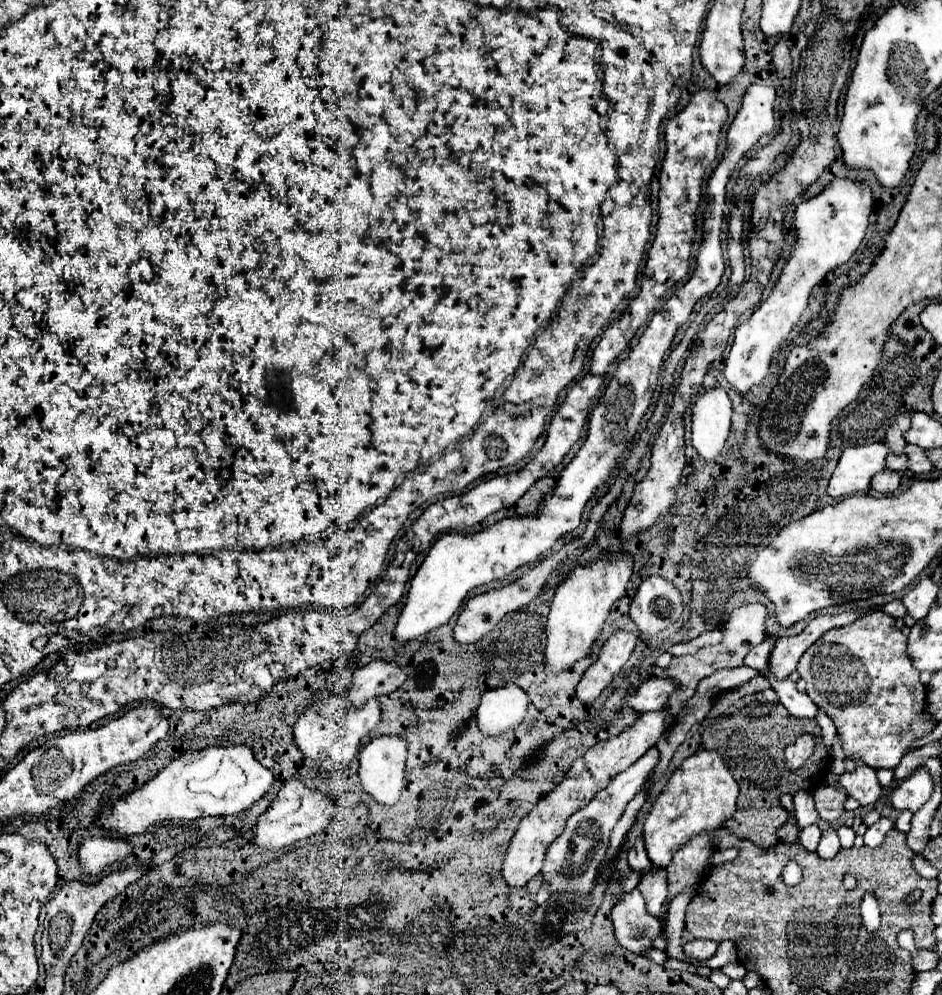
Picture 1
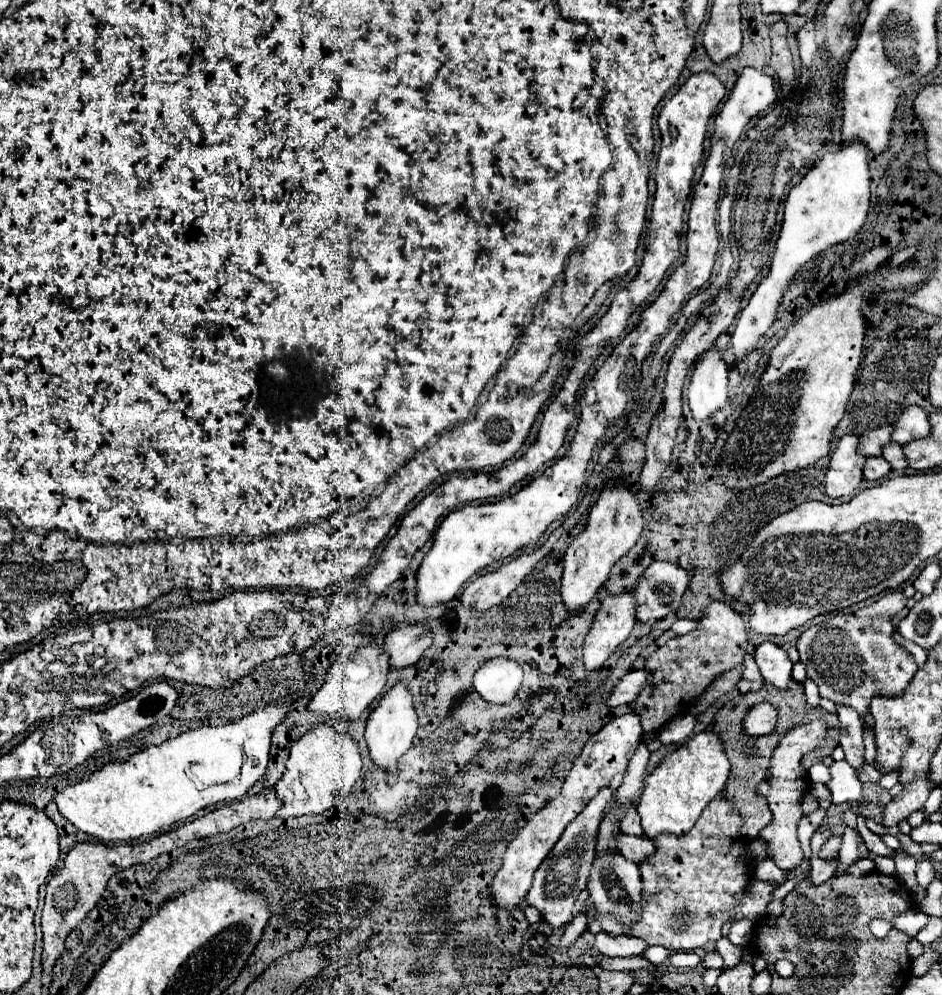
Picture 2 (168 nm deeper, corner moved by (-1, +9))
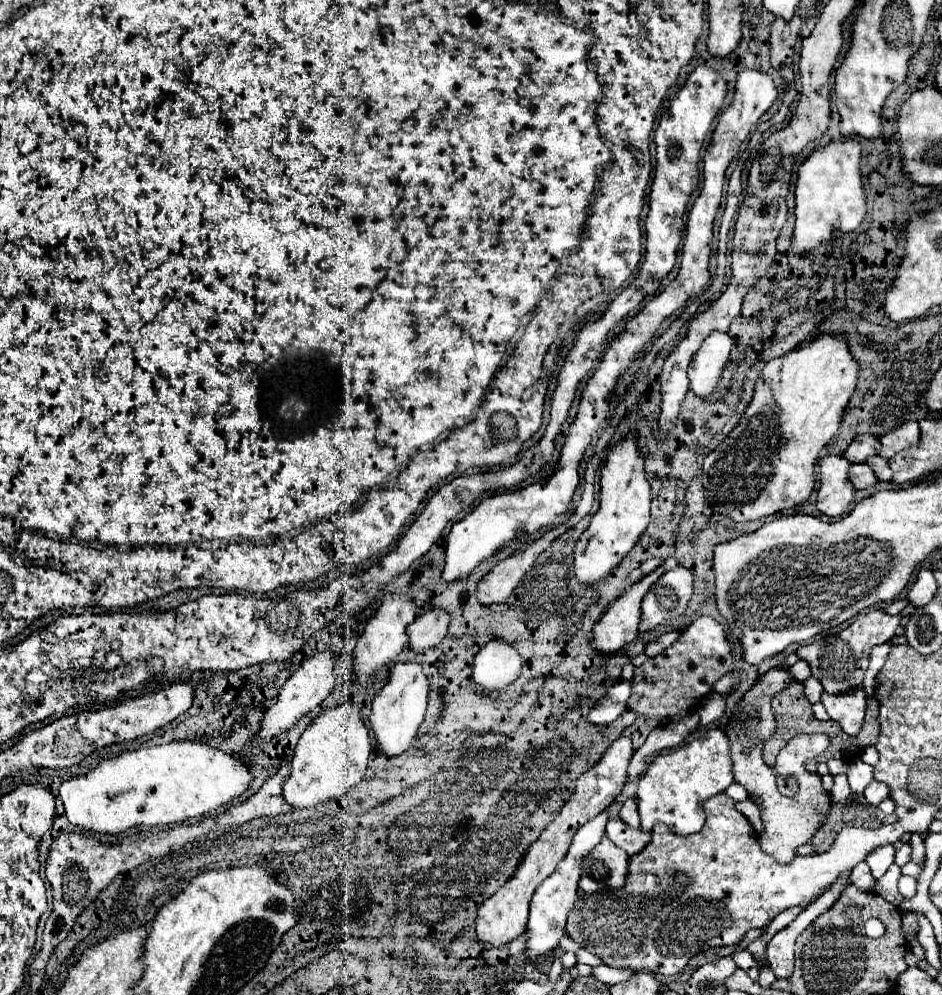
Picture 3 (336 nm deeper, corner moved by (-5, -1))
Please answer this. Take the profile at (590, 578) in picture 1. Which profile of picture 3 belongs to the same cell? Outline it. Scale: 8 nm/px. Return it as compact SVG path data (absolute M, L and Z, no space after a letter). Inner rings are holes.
M628 433L608 451L600 475L600 509L574 549L574 569L580 583L604 579L636 545L650 523L650 483L644 471L644 455L638 449L638 435Z

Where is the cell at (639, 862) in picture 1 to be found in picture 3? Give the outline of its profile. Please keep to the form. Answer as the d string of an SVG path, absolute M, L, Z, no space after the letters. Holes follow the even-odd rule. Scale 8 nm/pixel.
M626 799L626 801L624 801L624 805L622 805L622 809L620 809L620 819L626 821L630 827L640 827L636 799Z

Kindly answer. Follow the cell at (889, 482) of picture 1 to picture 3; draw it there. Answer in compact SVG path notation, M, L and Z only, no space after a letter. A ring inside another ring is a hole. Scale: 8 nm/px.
M854 463L850 467L850 483L854 485L854 489L868 489L876 483L876 475L874 471L866 465L866 463Z

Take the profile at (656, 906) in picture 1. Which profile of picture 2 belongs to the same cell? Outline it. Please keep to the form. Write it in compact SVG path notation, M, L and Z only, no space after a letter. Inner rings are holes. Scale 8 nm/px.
M624 833L618 835L616 847L620 849L620 853L628 861L632 861L636 865L642 865L656 851L654 843L648 837L630 837L630 835L624 835Z

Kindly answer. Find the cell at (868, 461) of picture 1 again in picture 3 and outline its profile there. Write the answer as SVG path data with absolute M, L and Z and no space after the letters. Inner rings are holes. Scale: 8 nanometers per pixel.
M828 455L820 461L820 489L816 509L828 517L842 517L854 501L854 487L848 481L850 463L842 455Z

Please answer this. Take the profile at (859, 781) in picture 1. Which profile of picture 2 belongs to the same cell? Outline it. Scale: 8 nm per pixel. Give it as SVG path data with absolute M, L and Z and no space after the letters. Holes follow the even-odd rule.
M846 705L838 707L838 719L840 719L840 747L846 753L846 759L854 763L856 771L862 771L864 765L864 743L862 743L862 721L856 711L852 711Z

